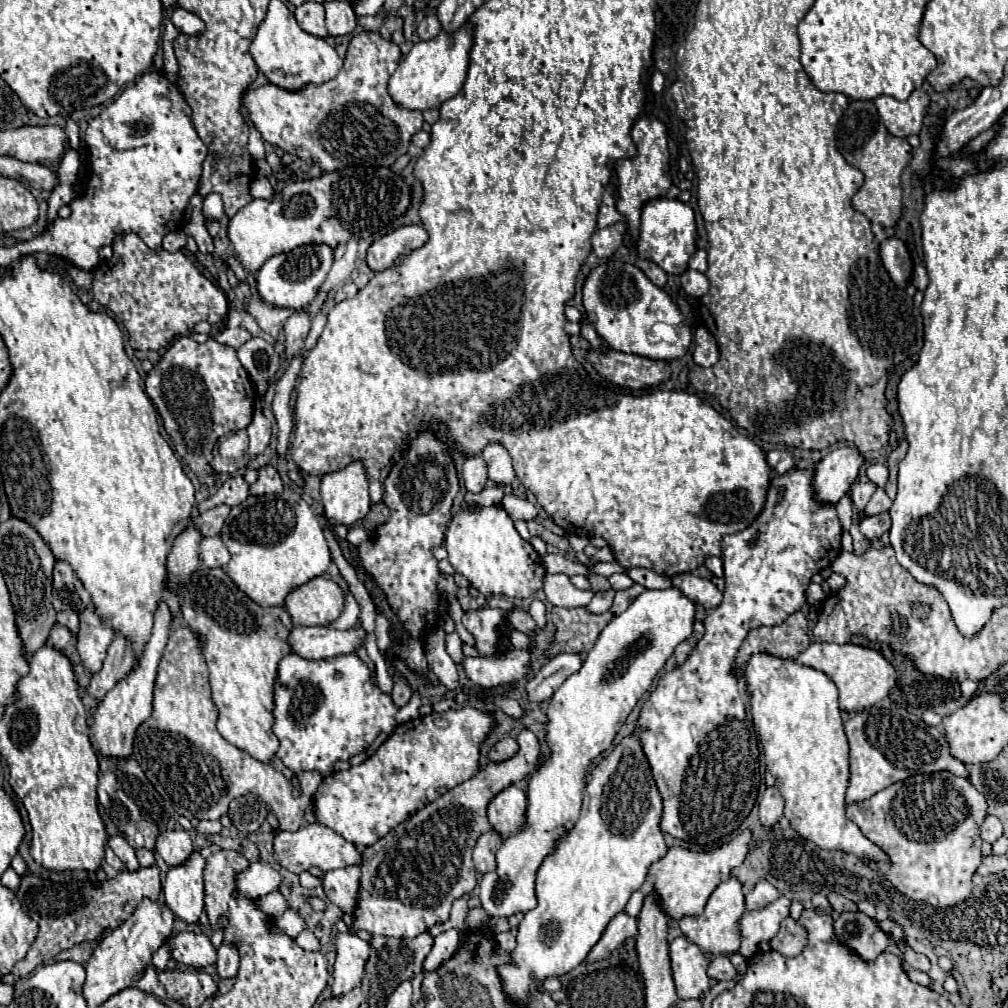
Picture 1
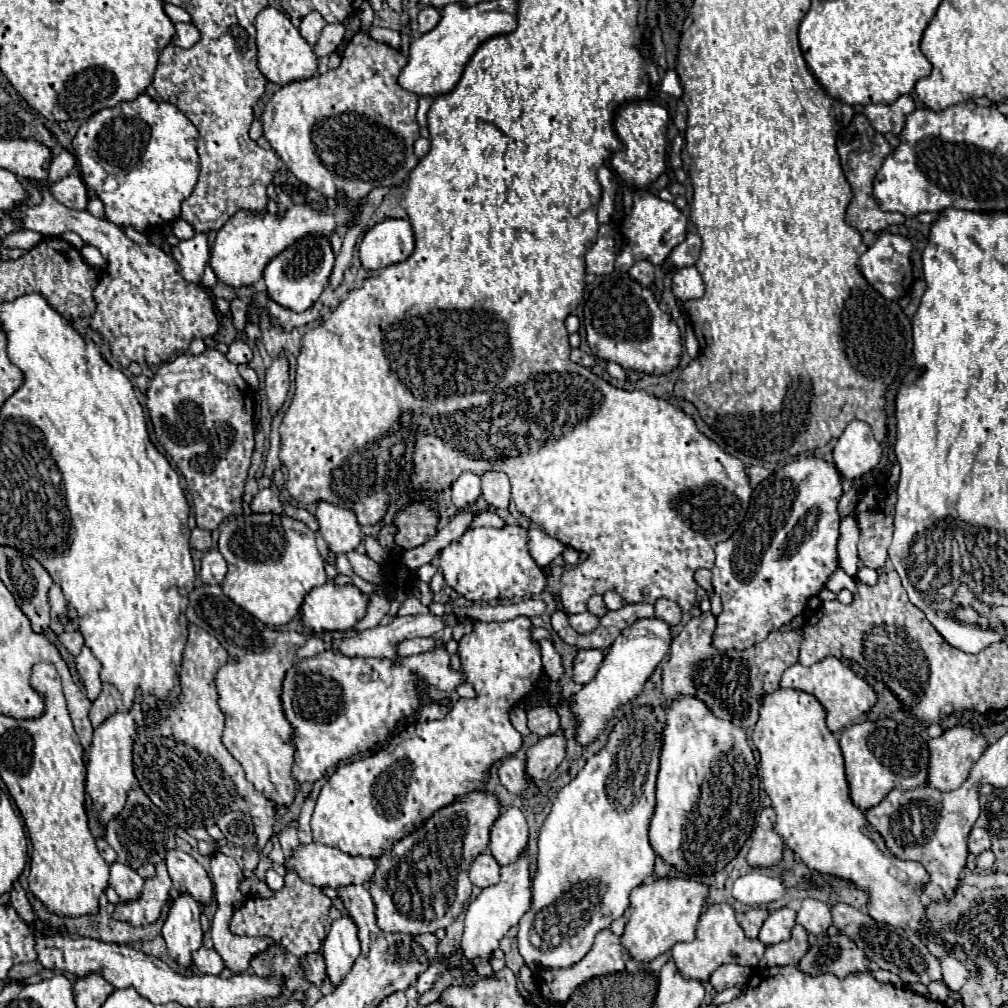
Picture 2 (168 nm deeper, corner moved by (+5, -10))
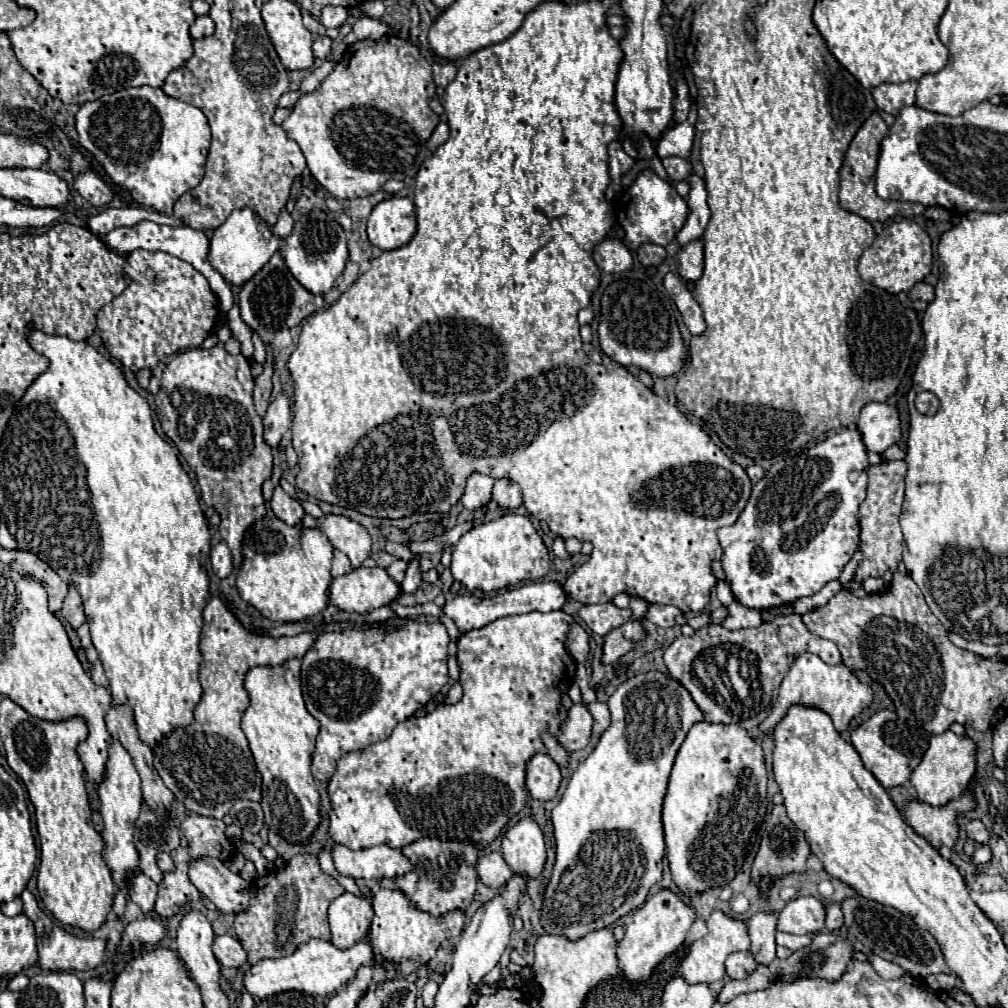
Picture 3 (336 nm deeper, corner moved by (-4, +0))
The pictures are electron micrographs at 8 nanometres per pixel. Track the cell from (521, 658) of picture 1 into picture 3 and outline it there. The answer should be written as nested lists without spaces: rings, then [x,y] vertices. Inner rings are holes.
[[[391,616],[375,628],[321,632],[313,648],[301,658],[301,684],[307,710],[321,722],[317,746],[313,752],[313,776],[329,782],[337,762],[347,752],[365,750],[367,746],[389,738],[393,728],[421,710],[447,682],[447,644],[449,634],[441,622],[415,622],[411,618]]]

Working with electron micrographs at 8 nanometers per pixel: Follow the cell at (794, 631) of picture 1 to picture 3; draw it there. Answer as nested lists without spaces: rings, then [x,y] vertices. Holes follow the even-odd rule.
[[[799,614],[789,616],[777,616],[771,622],[763,622],[759,628],[741,628],[741,630],[727,630],[723,626],[705,626],[695,632],[695,636],[679,636],[665,652],[665,664],[669,668],[669,674],[679,680],[693,696],[695,704],[703,710],[707,722],[715,724],[739,724],[745,730],[755,730],[767,716],[777,700],[777,692],[781,686],[783,676],[787,674],[789,666],[795,662],[799,654],[817,654],[825,664],[839,664],[841,654],[837,645],[831,640],[819,638],[811,634],[805,624],[801,622]]]

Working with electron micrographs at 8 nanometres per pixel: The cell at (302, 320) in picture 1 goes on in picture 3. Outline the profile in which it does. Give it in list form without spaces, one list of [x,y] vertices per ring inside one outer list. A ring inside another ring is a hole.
[[[285,394],[277,396],[275,402],[269,404],[263,416],[263,438],[271,448],[277,448],[283,434],[291,428],[291,410],[289,398]]]

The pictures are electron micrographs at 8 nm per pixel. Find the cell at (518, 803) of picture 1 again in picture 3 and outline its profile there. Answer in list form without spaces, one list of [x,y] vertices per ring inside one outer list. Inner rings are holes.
[[[525,818],[513,826],[503,838],[501,854],[513,874],[521,874],[527,880],[539,878],[547,860],[547,852],[543,832],[539,830],[537,822],[533,818]]]

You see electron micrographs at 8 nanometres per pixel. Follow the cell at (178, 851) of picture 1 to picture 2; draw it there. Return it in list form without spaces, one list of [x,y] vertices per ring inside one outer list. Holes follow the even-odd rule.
[[[174,848],[166,856],[166,866],[174,888],[192,894],[200,904],[208,904],[212,900],[212,882],[206,870],[190,854]]]

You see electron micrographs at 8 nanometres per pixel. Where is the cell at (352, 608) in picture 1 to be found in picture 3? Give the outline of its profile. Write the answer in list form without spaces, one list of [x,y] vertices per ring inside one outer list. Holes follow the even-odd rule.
[[[221,598],[207,602],[203,618],[203,662],[199,670],[203,696],[195,708],[195,720],[191,726],[179,728],[163,738],[153,754],[155,768],[165,786],[187,810],[201,816],[223,818],[235,800],[261,800],[261,774],[255,768],[253,754],[241,730],[241,716],[249,706],[249,694],[243,686],[247,670],[253,666],[279,666],[291,658],[303,658],[317,636],[311,632],[293,638],[255,636],[233,616]]]

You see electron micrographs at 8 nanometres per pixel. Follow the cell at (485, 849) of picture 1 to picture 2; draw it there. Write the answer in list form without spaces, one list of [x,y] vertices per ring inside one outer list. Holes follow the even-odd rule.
[[[480,854],[470,866],[470,882],[478,888],[492,886],[500,880],[500,864],[492,854]]]

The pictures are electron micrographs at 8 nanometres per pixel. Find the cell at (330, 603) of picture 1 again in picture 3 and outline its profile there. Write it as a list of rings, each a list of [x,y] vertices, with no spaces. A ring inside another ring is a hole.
[[[357,568],[339,576],[329,586],[331,602],[347,612],[371,612],[391,604],[401,594],[401,586],[383,568]]]

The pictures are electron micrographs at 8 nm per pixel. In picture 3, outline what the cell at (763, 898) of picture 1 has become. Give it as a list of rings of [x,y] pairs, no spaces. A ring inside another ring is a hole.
[[[757,912],[747,922],[749,940],[751,940],[749,952],[753,954],[757,964],[769,966],[775,960],[775,932],[777,932],[775,924],[777,924],[777,916],[769,912]]]

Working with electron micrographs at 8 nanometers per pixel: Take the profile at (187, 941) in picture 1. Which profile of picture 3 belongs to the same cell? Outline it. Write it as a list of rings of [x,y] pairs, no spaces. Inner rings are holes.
[[[217,936],[213,942],[213,952],[223,966],[241,968],[247,964],[247,952],[235,936]]]

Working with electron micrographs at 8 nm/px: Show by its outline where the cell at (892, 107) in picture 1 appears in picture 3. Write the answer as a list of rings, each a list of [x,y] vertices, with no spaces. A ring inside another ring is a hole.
[[[885,82],[873,90],[873,98],[877,108],[895,116],[903,106],[915,104],[915,88],[917,82],[901,82],[901,84]]]

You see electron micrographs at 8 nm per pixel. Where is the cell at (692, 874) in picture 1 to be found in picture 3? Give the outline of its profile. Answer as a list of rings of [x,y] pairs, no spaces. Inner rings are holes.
[[[661,890],[647,898],[647,902],[633,914],[633,920],[625,926],[625,938],[617,946],[617,960],[621,978],[629,978],[629,982],[645,982],[651,978],[653,970],[673,954],[687,936],[687,930],[695,922],[695,912],[673,892]]]

